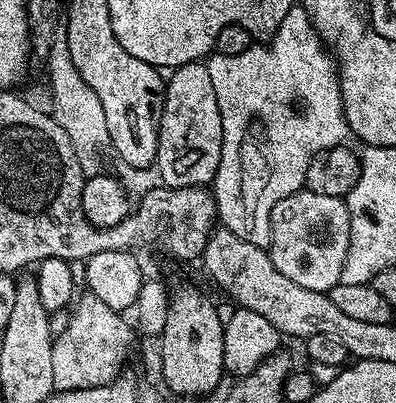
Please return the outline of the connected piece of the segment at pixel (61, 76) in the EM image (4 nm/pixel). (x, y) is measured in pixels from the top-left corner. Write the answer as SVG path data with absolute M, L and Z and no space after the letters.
M63 31L57 33L56 38L52 41L52 48L48 51L46 64L48 64L48 85L52 88L50 112L62 127L62 131L66 131L66 135L74 143L76 156L79 158L79 172L85 178L93 177L102 169L96 156L99 155L103 145L109 144L106 111L102 111L102 102L98 99L98 95L94 95L90 83L86 83L86 79L82 79L78 67L74 67Z

